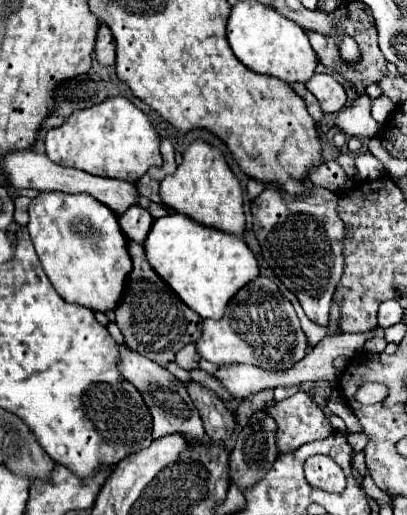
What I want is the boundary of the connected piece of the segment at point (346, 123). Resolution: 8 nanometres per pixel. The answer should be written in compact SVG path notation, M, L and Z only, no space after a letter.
M367 96L365 102L355 102L349 108L341 110L337 114L335 126L343 130L349 136L359 136L359 138L378 138L382 134L382 124L375 122L371 116L371 98Z

